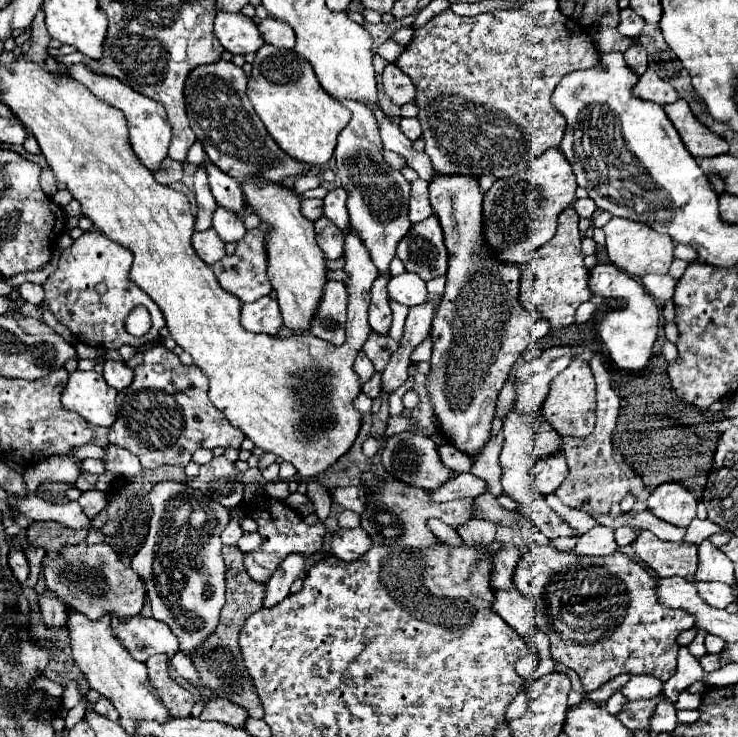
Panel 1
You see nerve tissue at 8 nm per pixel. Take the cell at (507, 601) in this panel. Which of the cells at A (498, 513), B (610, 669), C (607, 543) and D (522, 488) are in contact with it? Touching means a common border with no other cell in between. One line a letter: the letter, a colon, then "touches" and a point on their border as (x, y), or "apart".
A: apart
B: touches (531, 601)
C: apart
D: apart

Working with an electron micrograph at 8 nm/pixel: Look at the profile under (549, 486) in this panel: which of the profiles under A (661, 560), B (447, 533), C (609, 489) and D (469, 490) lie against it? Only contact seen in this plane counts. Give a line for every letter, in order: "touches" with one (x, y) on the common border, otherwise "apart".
A: apart
B: apart
C: touches (568, 469)
D: apart

